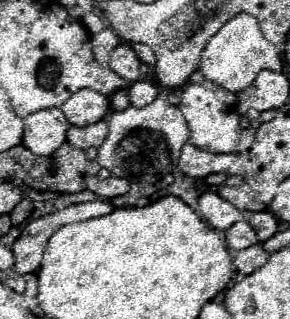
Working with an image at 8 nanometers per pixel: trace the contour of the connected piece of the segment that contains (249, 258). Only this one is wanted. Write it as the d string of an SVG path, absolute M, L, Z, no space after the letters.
M255 243L253 247L237 251L235 267L241 275L249 275L249 273L255 273L265 263L265 259L267 259L267 255L265 255L263 247L259 243Z

